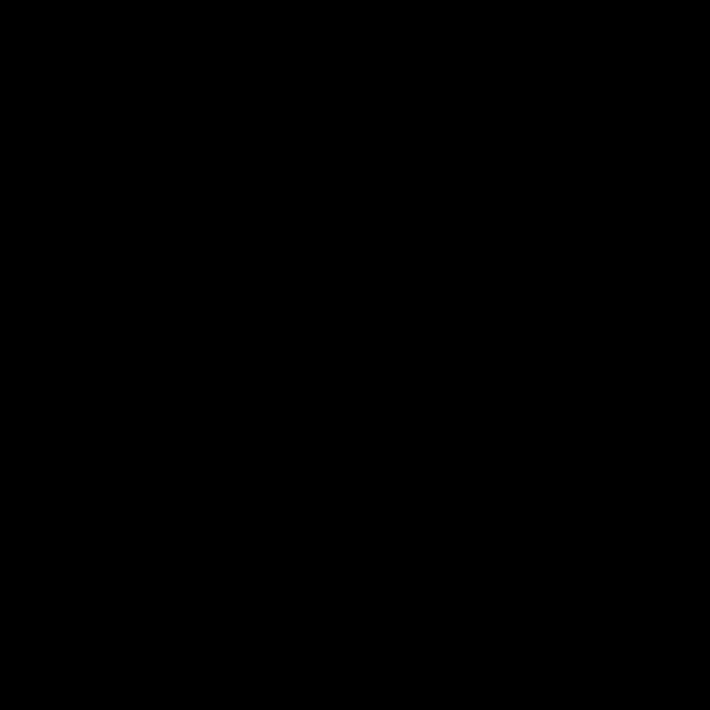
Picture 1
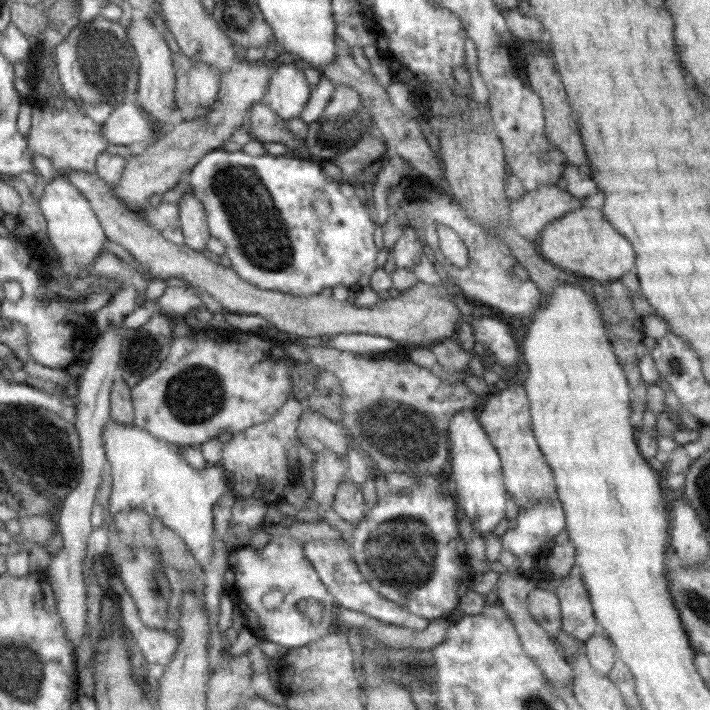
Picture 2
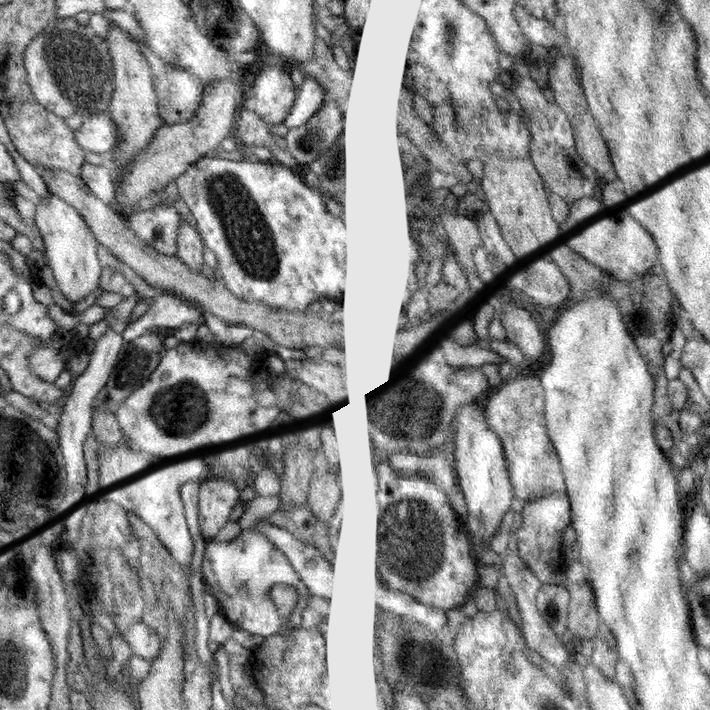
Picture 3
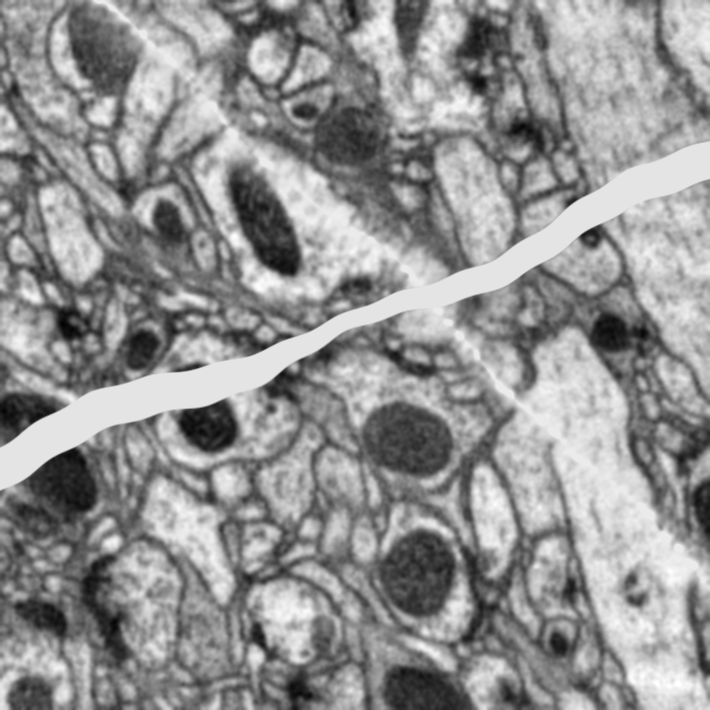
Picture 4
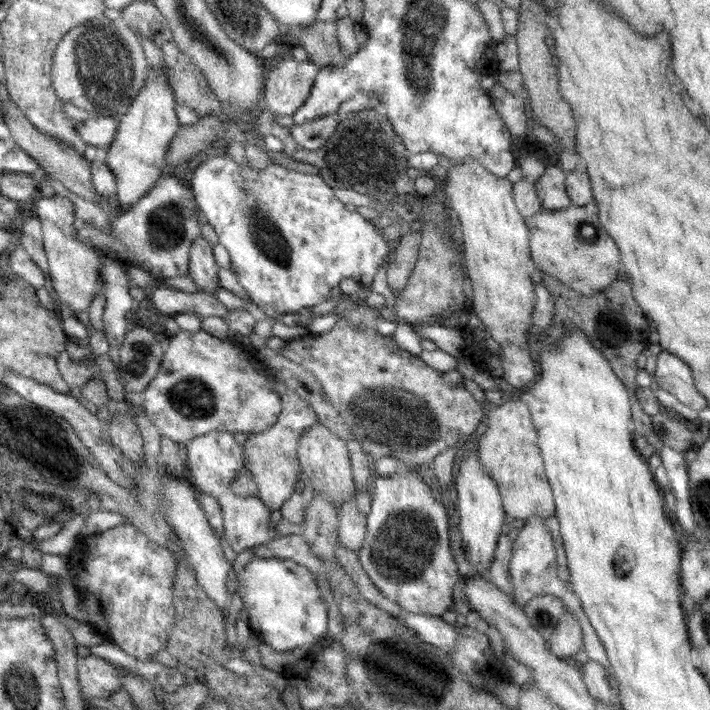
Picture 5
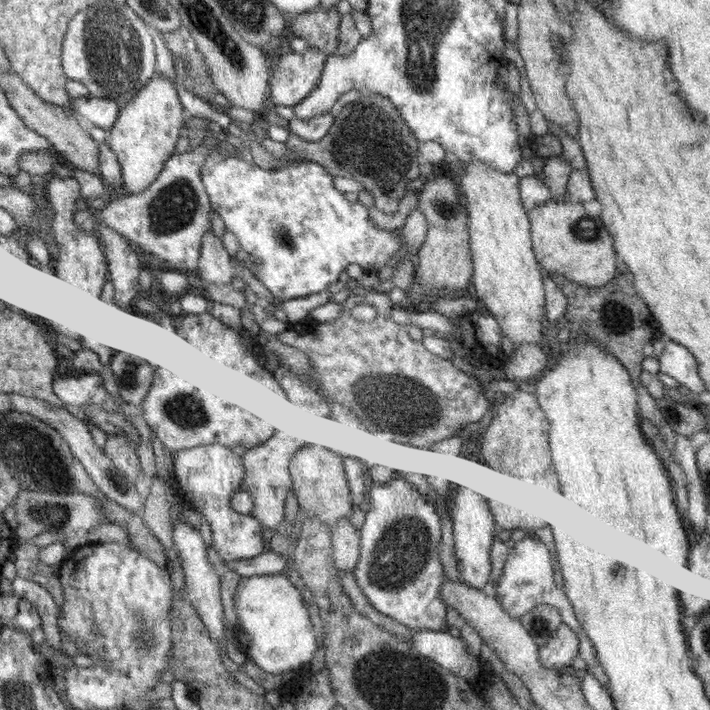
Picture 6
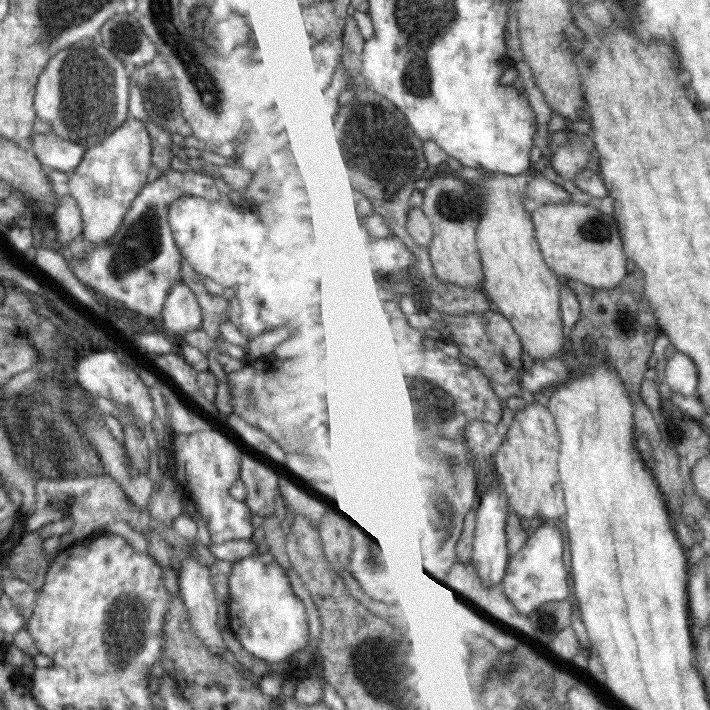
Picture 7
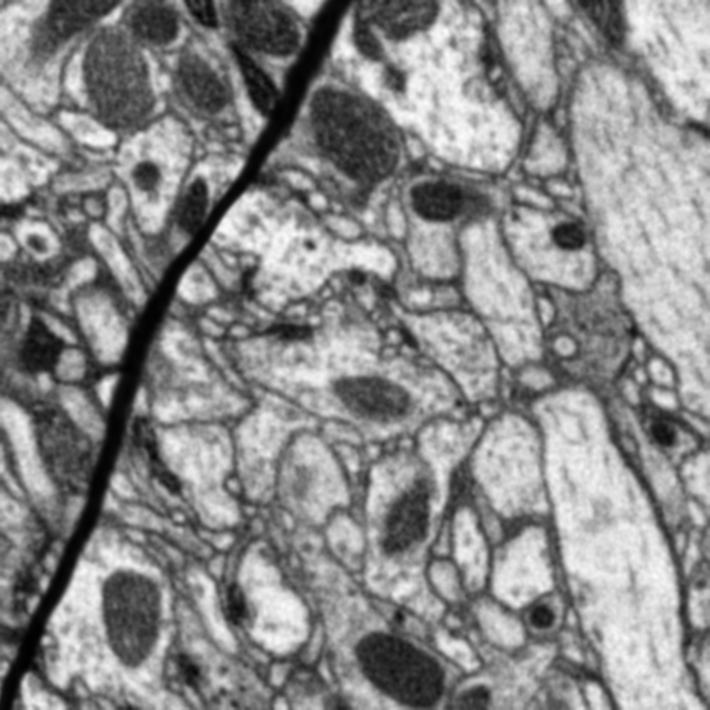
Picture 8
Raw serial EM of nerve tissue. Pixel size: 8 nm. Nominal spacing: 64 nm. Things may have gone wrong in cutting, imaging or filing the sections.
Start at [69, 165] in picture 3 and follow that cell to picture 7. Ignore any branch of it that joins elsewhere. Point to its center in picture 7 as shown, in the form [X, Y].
[2, 69]

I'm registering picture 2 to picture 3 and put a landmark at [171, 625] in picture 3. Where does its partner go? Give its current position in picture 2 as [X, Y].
[192, 635]

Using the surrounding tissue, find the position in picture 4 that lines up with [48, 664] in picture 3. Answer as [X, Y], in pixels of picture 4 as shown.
[74, 692]

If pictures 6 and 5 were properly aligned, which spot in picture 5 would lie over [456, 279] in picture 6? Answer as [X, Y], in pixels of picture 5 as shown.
[451, 290]

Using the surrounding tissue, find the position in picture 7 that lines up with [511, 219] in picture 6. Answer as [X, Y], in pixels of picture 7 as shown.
[519, 220]

